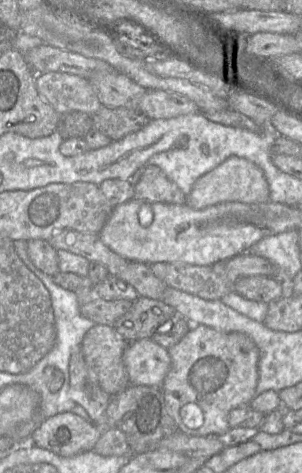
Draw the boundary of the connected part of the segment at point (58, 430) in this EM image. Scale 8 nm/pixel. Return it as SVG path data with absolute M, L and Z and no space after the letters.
M73 411L44 420L32 433L30 443L62 457L73 457L94 449L101 431Z

